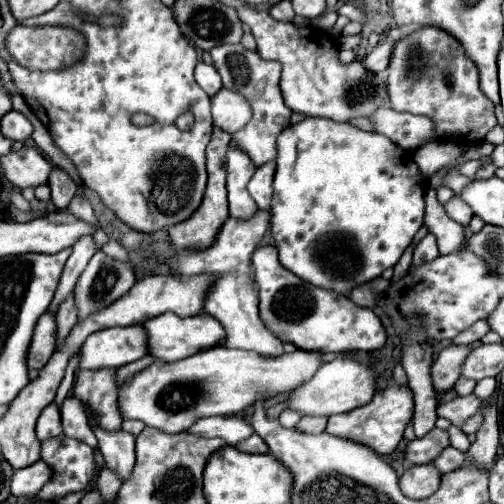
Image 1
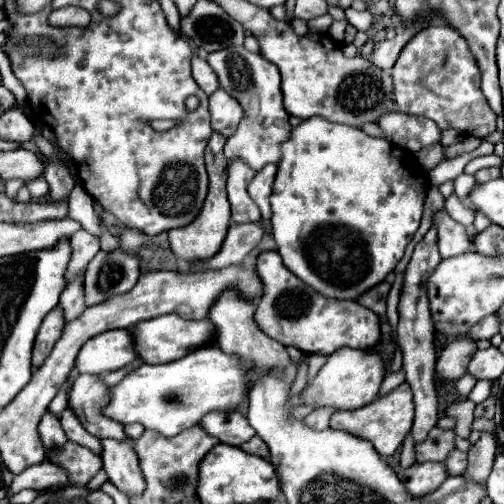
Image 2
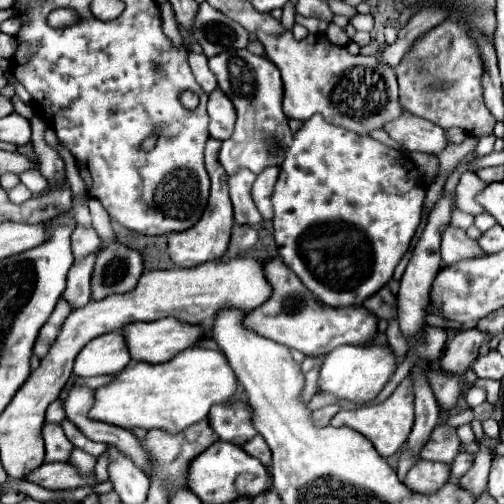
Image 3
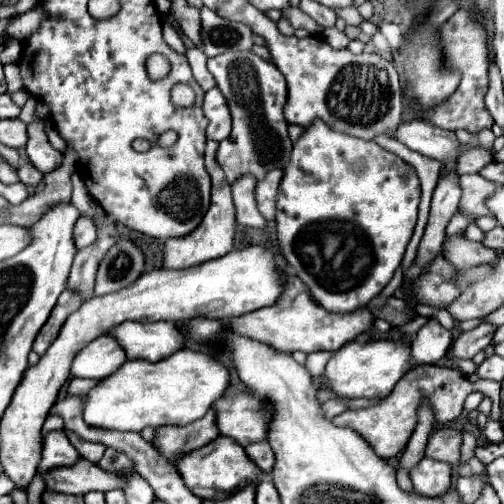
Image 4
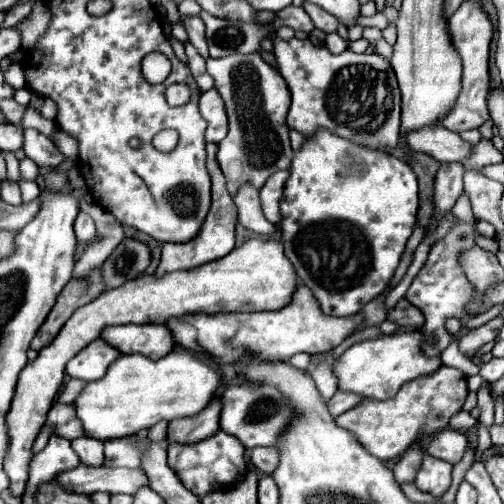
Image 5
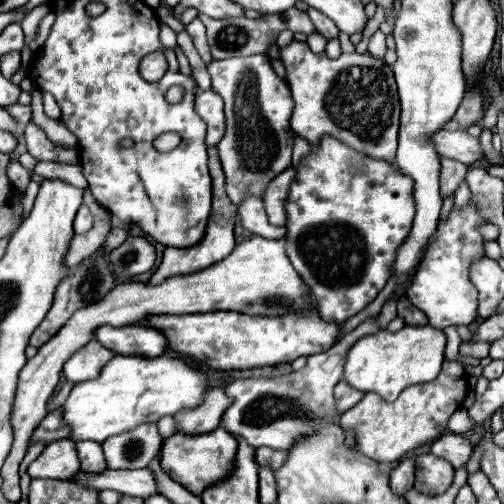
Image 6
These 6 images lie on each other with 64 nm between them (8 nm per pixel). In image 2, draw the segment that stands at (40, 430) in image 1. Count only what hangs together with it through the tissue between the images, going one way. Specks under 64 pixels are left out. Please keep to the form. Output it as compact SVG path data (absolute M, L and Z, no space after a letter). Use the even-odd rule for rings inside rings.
M50 410L42 416L40 420L40 426L38 426L38 434L40 434L40 440L44 444L44 448L56 448L56 446L62 446L66 438L62 426L60 426L60 418L56 414L52 414Z

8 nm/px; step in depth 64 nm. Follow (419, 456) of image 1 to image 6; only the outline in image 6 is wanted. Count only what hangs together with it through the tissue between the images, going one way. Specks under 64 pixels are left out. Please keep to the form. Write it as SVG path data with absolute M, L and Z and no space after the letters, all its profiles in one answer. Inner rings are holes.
M444 432L438 442L432 442L430 452L438 458L448 460L454 468L464 466L470 456L472 456L472 444L468 438L464 438L462 434L454 434L454 432Z

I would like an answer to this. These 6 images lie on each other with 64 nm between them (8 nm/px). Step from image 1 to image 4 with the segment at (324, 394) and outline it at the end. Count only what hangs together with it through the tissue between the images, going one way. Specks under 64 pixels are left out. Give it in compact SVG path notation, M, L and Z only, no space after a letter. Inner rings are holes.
M372 340L372 342L350 342L344 344L328 360L324 378L330 382L330 388L340 398L386 398L396 382L412 368L410 348L402 342L392 340Z

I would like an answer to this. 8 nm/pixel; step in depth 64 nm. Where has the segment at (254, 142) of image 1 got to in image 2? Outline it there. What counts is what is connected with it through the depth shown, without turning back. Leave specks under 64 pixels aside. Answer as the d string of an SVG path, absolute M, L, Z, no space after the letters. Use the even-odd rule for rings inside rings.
M244 46L216 50L208 56L208 64L218 74L220 86L230 96L234 96L246 112L238 130L226 142L226 148L224 148L226 158L228 160L242 158L254 170L260 170L264 164L270 164L270 162L278 164L280 154L282 154L280 144L282 144L282 140L288 140L290 130L292 130L292 126L288 122L290 114L282 106L278 66L268 62L266 58L262 58L260 54L248 52Z

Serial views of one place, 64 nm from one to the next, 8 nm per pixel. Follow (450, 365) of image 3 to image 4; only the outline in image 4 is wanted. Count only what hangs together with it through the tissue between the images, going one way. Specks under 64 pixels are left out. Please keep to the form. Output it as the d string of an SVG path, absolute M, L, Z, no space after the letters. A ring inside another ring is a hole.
M480 324L468 332L462 332L450 346L450 352L458 360L472 360L480 350L484 350L492 338L496 328L490 324Z

